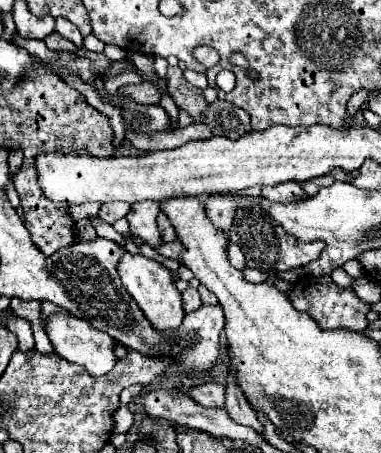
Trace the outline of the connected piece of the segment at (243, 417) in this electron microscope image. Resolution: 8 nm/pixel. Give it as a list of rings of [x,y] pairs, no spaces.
[[[228,360],[227,375],[225,375],[225,405],[227,405],[227,413],[231,415],[231,419],[237,419],[237,423],[255,427],[255,431],[263,431],[261,423],[255,417],[255,411],[251,411],[251,405],[247,403],[247,397],[243,395],[243,391],[239,391],[239,385],[235,382],[235,374]]]

